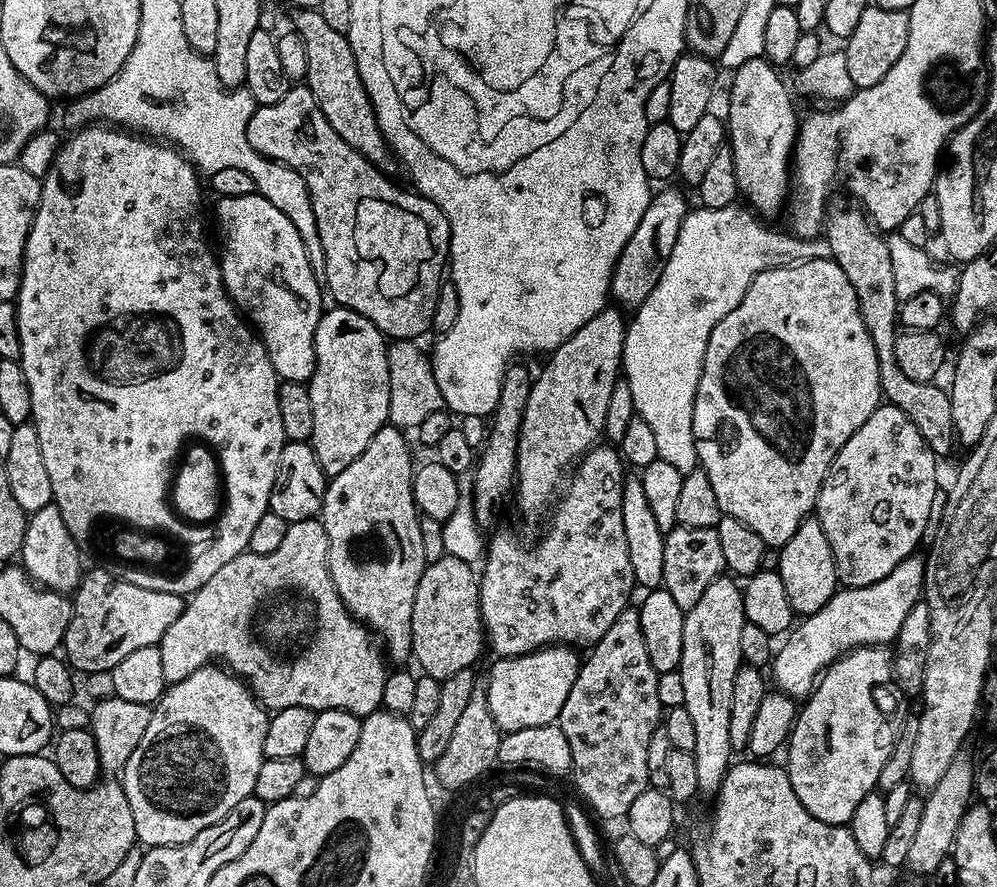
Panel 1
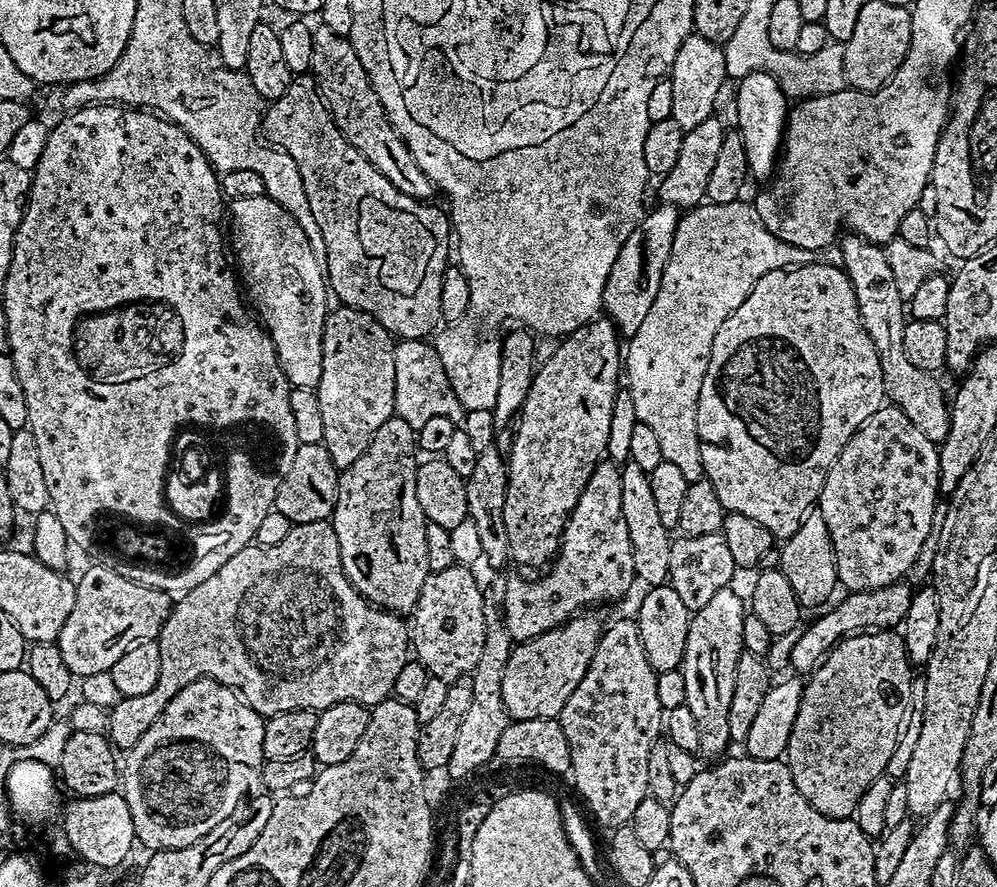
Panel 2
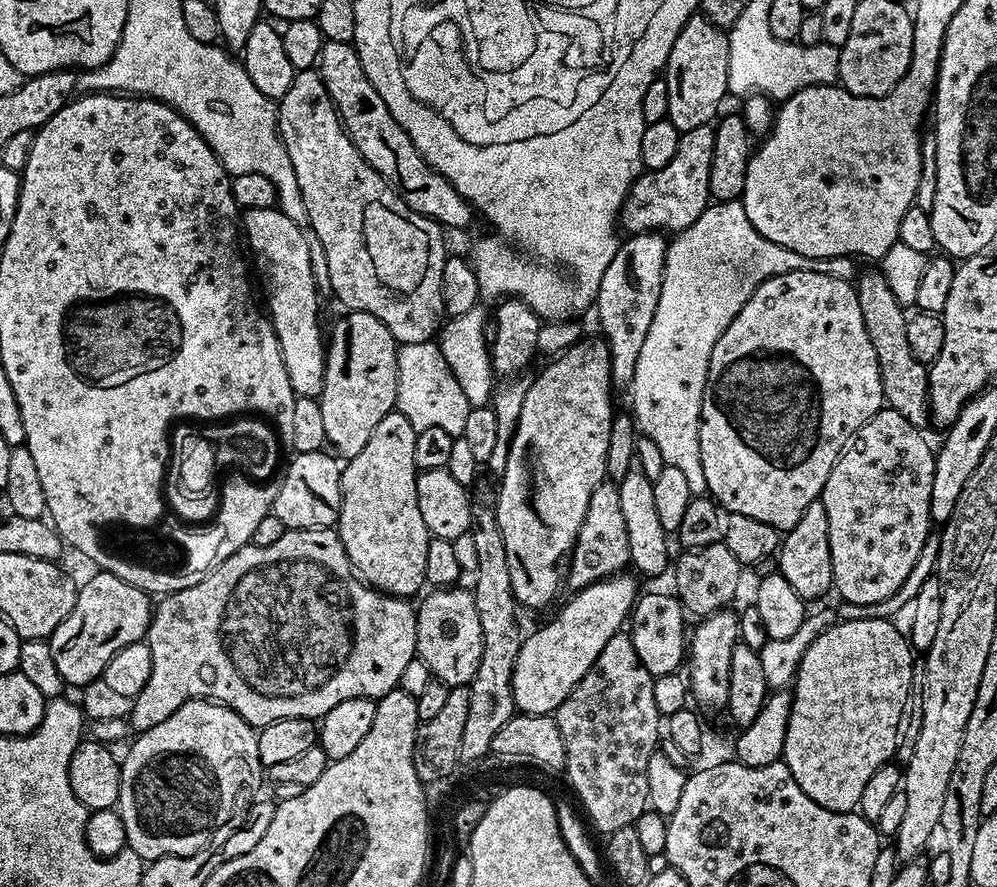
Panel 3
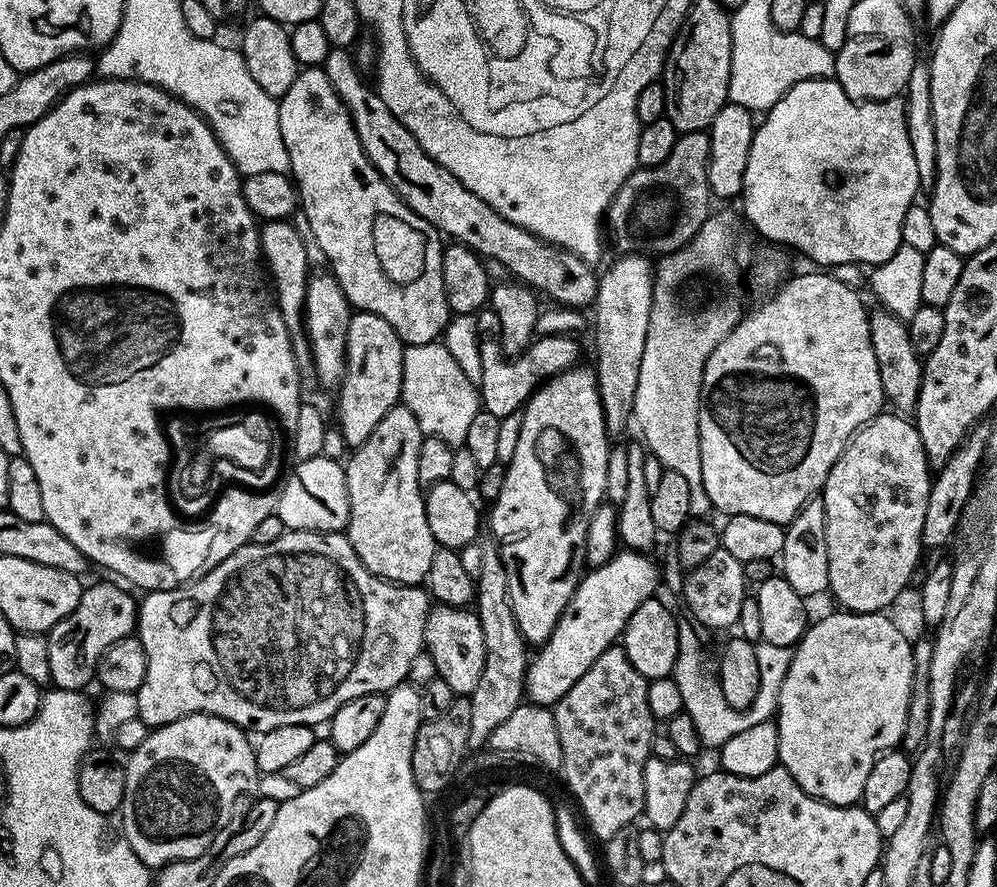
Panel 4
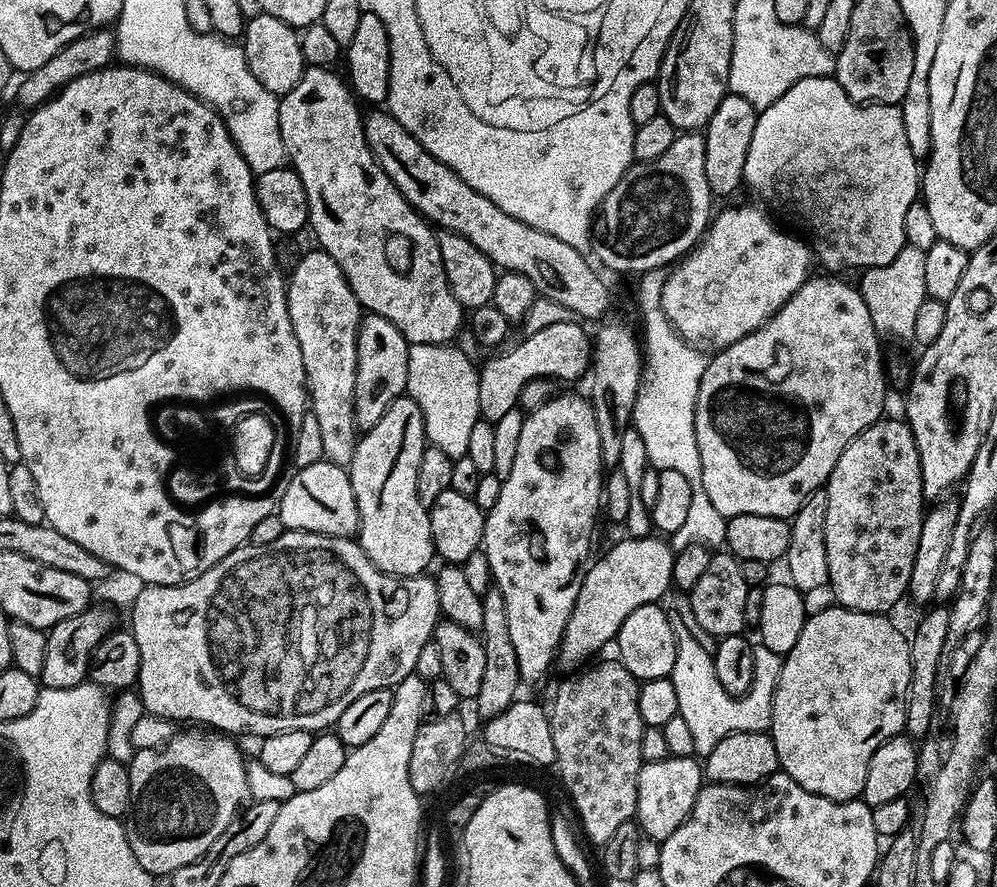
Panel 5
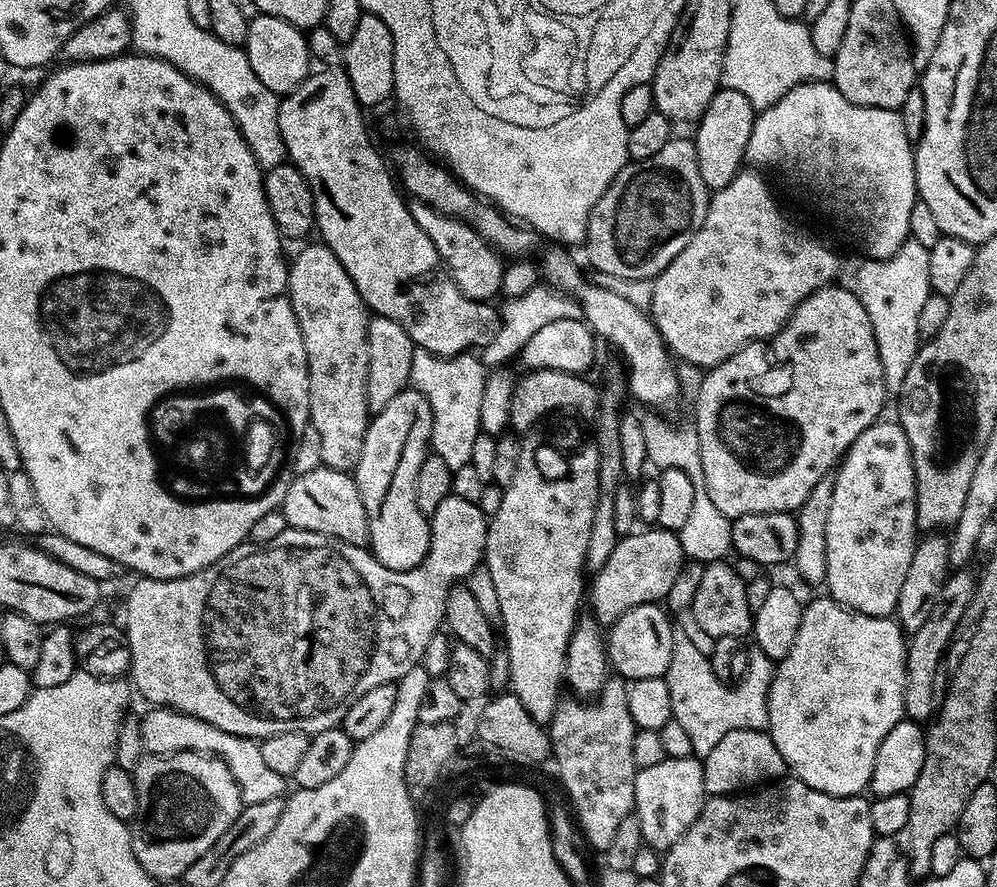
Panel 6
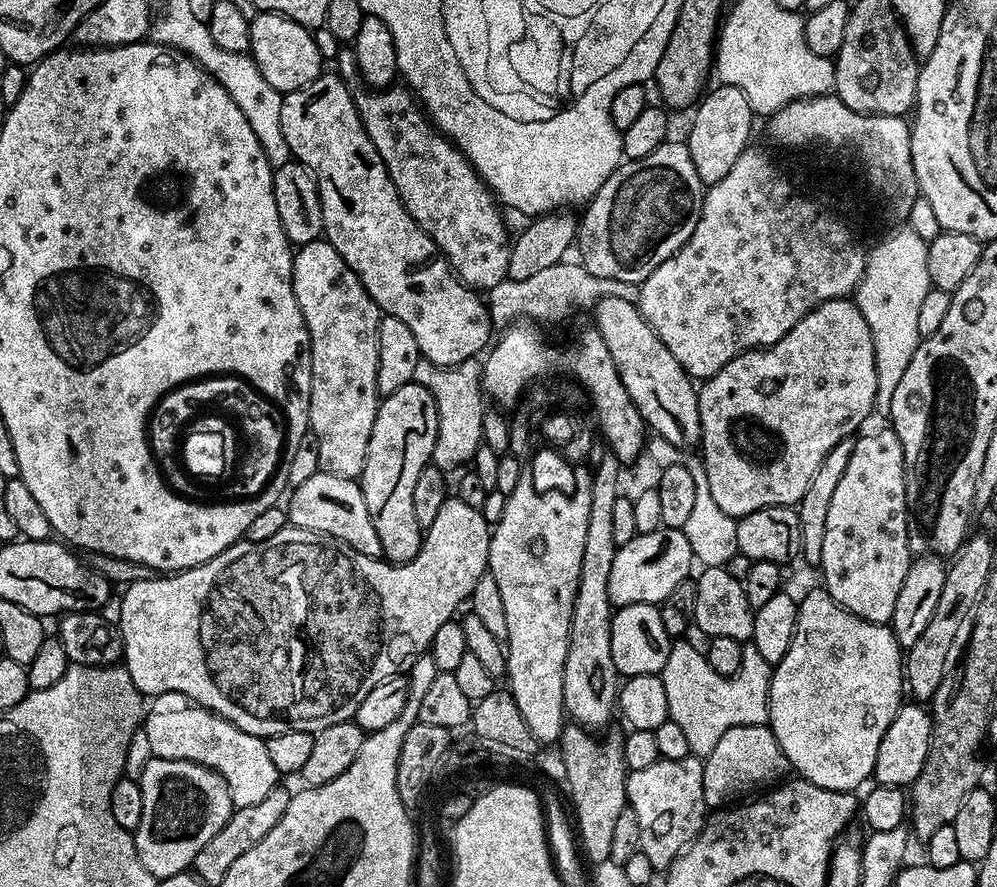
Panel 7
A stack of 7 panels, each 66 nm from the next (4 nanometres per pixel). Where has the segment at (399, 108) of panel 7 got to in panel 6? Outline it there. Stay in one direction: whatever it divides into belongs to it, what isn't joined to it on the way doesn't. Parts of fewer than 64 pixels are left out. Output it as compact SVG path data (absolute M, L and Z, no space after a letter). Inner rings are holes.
M413 199L408 209L414 222L422 226L426 238L434 242L434 250L438 250L438 258L444 264L448 277L458 286L458 290L462 290L462 294L466 294L466 298L492 302L496 300L495 296L501 295L505 261L496 249L487 244L482 234L478 234L478 230L470 227L465 220L456 220L453 216L442 214L420 200Z

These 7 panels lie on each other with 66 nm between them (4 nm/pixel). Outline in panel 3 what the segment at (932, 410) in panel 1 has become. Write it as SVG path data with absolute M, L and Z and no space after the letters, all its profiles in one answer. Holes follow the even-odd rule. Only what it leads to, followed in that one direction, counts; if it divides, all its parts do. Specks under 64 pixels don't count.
M861 271L854 287L858 294L858 306L862 306L862 322L866 322L866 334L870 334L870 342L874 342L874 354L878 354L878 370L882 374L885 405L898 410L898 414L902 414L902 418L906 418L906 422L910 422L915 428L927 429L930 424L929 365L918 362L918 358L914 358L910 351L910 342L906 342L908 316L905 305L894 298L894 292L890 290L883 271Z

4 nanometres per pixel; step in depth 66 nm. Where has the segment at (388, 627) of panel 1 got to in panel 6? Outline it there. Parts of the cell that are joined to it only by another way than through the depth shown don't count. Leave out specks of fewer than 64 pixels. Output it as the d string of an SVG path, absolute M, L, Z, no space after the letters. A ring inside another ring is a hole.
M409 386L394 394L382 411L369 419L368 433L362 442L362 454L354 469L354 479L368 523L367 547L382 566L395 572L416 568L426 558L430 546L429 517L418 510L414 482L418 466L430 452L432 411L423 394Z

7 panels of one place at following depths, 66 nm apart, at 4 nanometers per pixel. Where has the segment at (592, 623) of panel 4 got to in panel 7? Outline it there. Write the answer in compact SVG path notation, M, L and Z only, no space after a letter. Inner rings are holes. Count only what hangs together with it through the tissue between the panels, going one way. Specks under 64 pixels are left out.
M659 527L652 532L637 534L630 542L619 545L614 554L614 566L610 569L610 586L608 597L616 608L625 608L631 604L661 604L672 593L678 582L689 579L693 575L694 557L690 550L690 542L683 528Z

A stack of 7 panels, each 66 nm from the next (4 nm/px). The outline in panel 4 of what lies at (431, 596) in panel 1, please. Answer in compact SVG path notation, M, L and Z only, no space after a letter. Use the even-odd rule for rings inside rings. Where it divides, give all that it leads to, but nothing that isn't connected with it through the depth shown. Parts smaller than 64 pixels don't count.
M436 604L426 618L424 648L430 654L430 658L434 658L438 679L447 682L457 697L471 697L474 686L478 686L478 678L482 678L482 666L486 658L486 646L482 642L482 626L475 611Z

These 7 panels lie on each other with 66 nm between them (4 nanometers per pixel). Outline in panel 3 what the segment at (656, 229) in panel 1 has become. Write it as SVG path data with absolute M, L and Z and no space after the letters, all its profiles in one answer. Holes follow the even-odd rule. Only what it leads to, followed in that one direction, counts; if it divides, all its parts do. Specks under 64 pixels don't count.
M659 232L632 234L621 243L614 254L606 274L596 291L594 313L600 319L602 339L610 350L610 374L617 389L627 389L634 378L634 366L638 366L638 354L650 322L654 322L654 310L658 310L658 294L662 290L664 253L666 240Z

